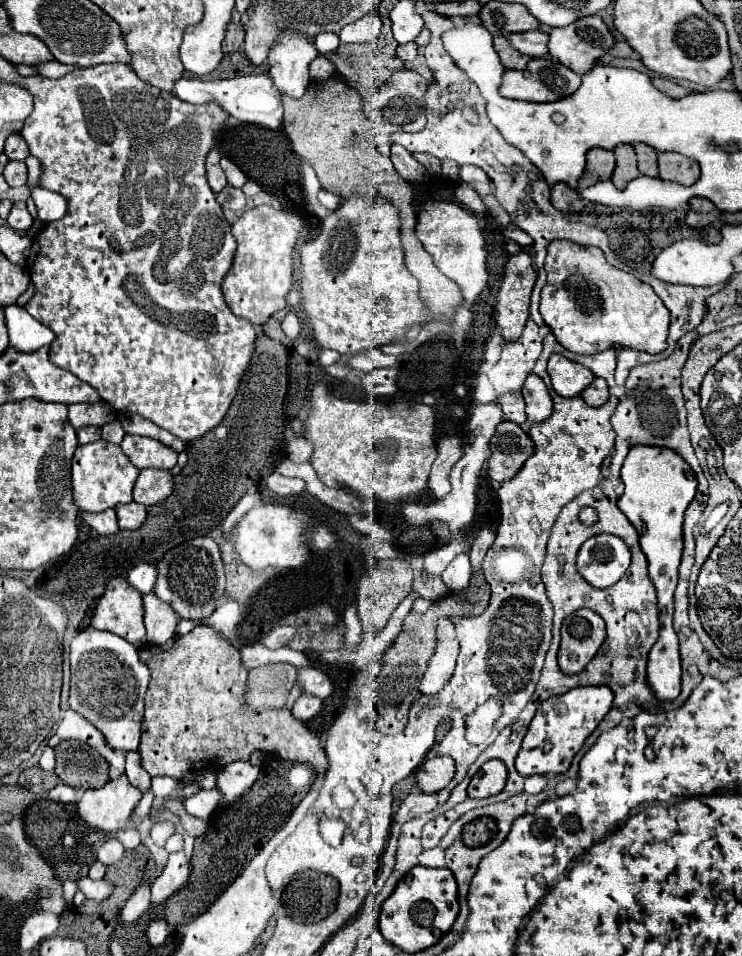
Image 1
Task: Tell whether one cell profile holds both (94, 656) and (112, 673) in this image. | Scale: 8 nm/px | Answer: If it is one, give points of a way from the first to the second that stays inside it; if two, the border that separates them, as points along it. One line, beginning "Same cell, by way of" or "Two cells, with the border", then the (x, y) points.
Same cell, by way of (117, 666)

